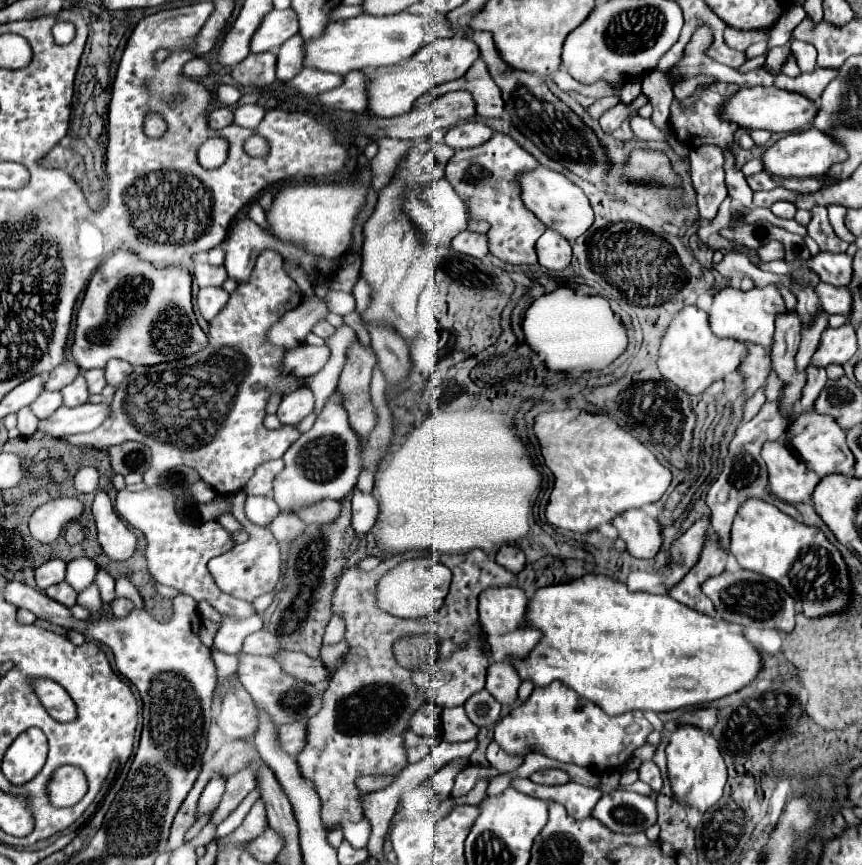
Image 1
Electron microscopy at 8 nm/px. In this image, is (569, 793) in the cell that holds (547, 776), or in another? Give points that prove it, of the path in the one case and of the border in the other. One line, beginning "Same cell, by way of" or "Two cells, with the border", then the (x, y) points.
Two cells, with the border (530, 777), (530, 780), (532, 782), (548, 786), (564, 785), (565, 783), (570, 783), (572, 781)

